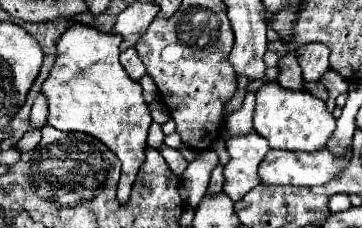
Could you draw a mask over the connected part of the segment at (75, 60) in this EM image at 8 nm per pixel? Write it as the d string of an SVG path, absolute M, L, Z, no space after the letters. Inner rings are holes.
M70 26L56 44L56 64L42 86L42 94L48 98L48 126L62 128L64 132L90 134L120 158L122 174L116 196L120 204L126 204L134 178L146 158L146 138L152 118L142 96L142 86L130 80L118 62L120 40L114 34L102 34L90 26Z

